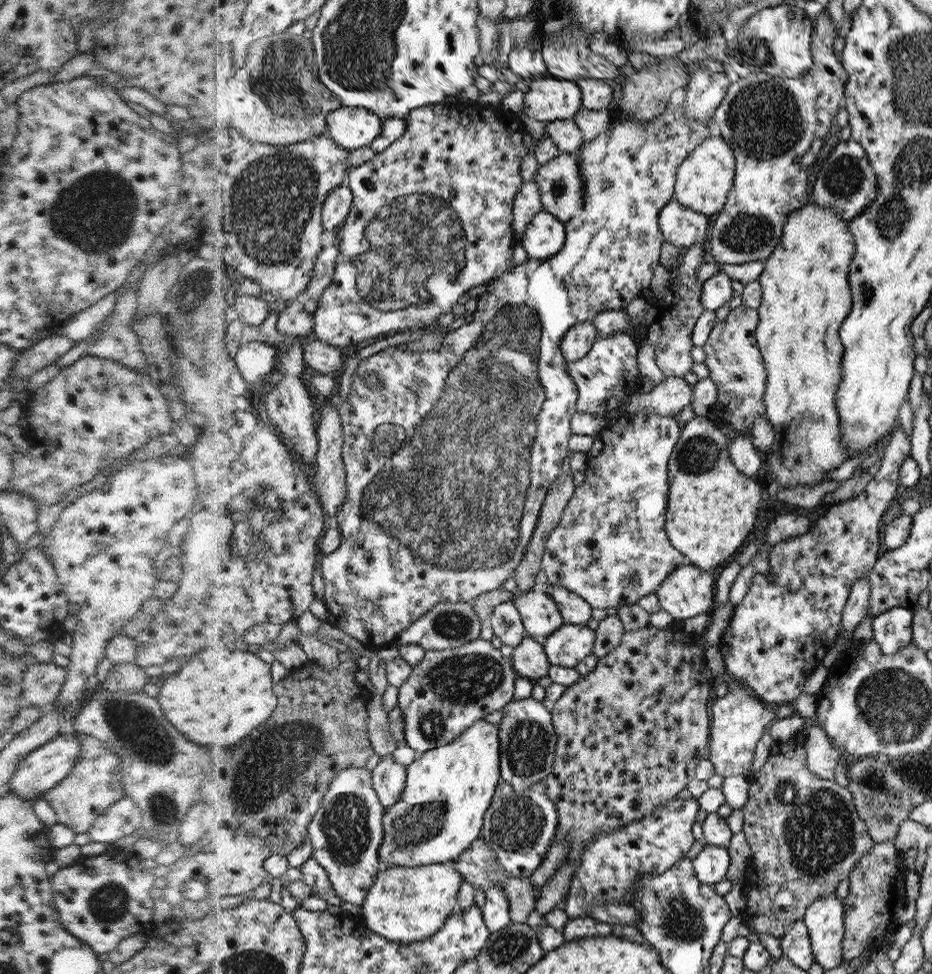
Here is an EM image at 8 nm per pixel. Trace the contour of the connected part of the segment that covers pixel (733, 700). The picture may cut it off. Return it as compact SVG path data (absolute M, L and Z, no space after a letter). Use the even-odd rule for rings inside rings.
M732 684L726 696L713 700L711 754L708 760L712 761L715 774L727 777L746 775L749 772L758 740L762 738L766 726L777 719L776 712L770 712L764 706L766 704L758 700L748 687L738 684Z

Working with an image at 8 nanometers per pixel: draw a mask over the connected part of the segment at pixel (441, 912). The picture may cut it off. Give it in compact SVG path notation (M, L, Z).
M430 864L412 868L392 866L379 874L363 906L367 925L392 942L428 940L438 934L458 910L463 875L454 864Z

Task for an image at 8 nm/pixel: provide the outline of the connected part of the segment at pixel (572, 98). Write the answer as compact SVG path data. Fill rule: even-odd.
M549 77L530 81L522 112L528 118L546 123L558 119L573 120L580 107L581 90L575 82Z

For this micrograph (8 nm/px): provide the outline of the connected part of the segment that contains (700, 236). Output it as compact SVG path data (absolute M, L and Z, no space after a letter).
M673 199L664 206L659 226L666 241L683 250L696 245L696 242L702 244L702 240L708 236L710 222L704 214L684 207Z

